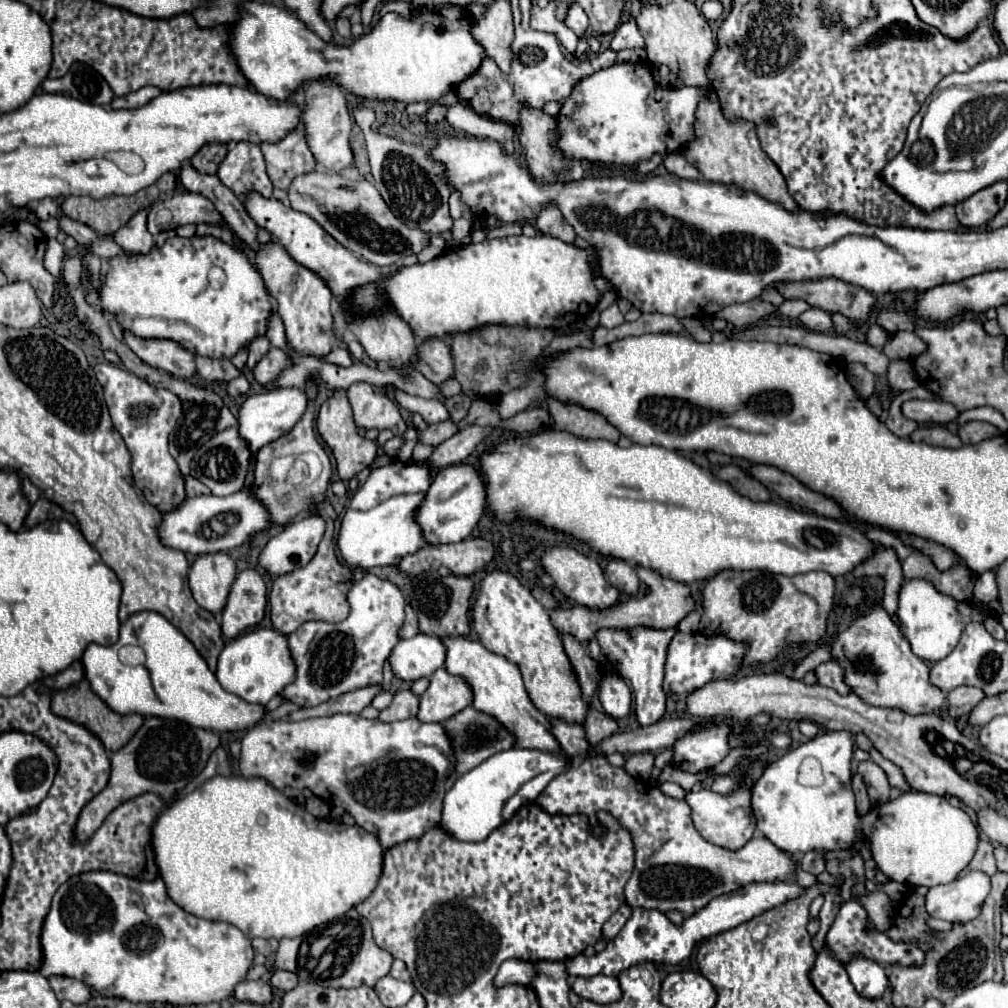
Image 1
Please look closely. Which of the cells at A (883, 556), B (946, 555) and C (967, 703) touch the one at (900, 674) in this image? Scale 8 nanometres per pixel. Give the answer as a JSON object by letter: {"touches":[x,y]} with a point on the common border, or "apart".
{"A":{"touches":[889,613]},"B":"apart","C":{"touches":[948,702]}}

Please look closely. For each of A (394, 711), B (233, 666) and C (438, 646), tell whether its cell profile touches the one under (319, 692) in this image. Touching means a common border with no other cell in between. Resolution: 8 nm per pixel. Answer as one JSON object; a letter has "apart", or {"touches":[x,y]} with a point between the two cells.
{"A":"apart","B":{"touches":[295,664]},"C":{"touches":[394,647]}}

